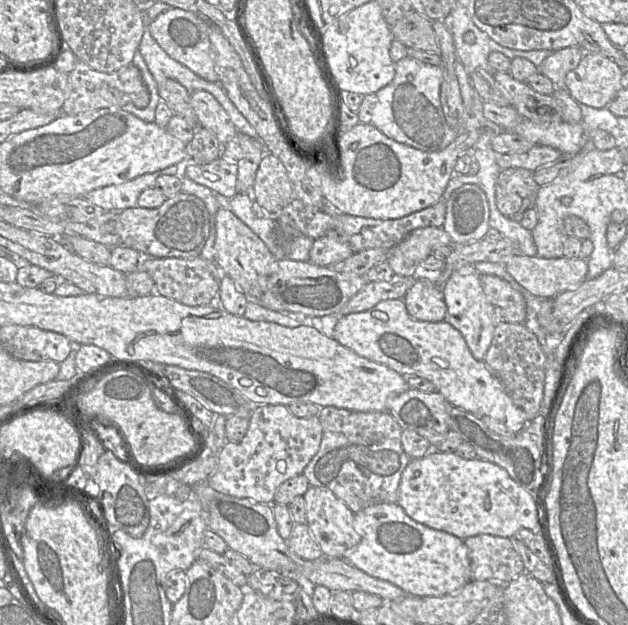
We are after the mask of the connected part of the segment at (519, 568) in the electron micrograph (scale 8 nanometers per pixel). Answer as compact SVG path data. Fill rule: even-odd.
M480 534L463 541L468 549L471 580L509 583L525 572L510 538Z

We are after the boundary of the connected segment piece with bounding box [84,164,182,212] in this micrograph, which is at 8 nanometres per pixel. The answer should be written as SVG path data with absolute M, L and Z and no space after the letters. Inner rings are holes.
M175 164L153 173L146 173L122 184L109 185L87 193L84 198L97 206L112 212L120 212L137 206L141 192L153 188L161 175L175 175L182 164Z

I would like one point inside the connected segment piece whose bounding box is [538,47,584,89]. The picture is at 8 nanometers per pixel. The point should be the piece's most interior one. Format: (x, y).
(555, 67)

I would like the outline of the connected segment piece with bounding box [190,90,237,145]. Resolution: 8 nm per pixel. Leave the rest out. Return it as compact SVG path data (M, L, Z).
M196 90L190 92L190 100L199 126L211 131L222 145L235 138L237 130L234 124L211 93Z

